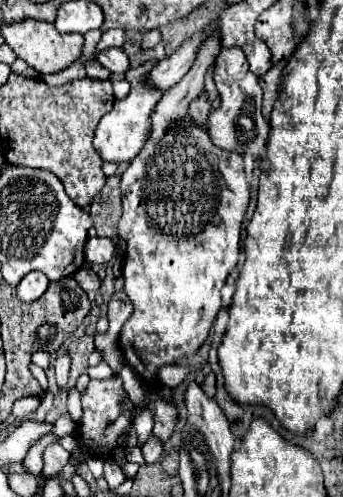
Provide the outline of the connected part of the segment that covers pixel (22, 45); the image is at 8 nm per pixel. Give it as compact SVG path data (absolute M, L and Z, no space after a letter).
M24 19L18 23L10 23L2 27L2 35L6 43L12 47L12 51L18 55L18 59L32 65L40 75L46 73L58 73L64 67L72 65L80 55L84 47L84 37L78 33L60 33L56 31L54 23L44 23L36 19Z

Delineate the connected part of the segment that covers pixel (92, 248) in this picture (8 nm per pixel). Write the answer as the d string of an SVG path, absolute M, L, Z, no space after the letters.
M90 237L86 241L86 249L84 249L84 257L90 263L108 263L110 259L120 255L120 243L116 243L114 239L108 237Z

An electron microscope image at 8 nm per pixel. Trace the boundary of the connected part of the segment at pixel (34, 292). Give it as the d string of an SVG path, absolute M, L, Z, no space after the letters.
M30 271L16 287L18 291L18 299L26 301L26 303L32 303L36 299L40 299L46 289L48 289L48 277L42 273L42 271Z

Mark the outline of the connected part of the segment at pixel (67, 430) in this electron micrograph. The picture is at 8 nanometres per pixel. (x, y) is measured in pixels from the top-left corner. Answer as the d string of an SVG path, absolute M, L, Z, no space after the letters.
M64 413L64 415L60 415L60 417L56 419L56 425L54 425L52 431L54 431L58 437L64 437L64 435L71 434L74 431L75 425L72 417L70 417L68 413Z

